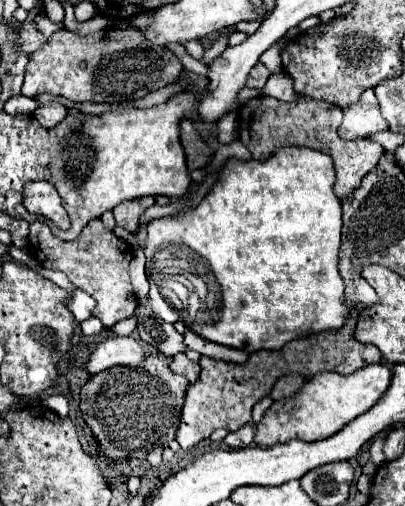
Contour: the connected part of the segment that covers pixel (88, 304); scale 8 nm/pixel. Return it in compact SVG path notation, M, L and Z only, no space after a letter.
M75 290L73 292L73 298L71 298L71 302L69 302L67 308L73 312L75 322L81 324L83 320L91 318L91 312L95 308L95 300L89 294L85 294L83 290Z

